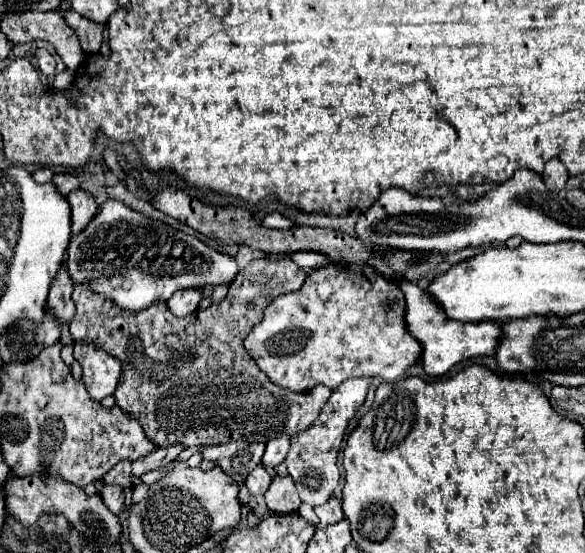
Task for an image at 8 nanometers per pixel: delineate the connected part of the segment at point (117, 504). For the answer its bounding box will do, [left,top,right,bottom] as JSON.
[101,485,125,515]

